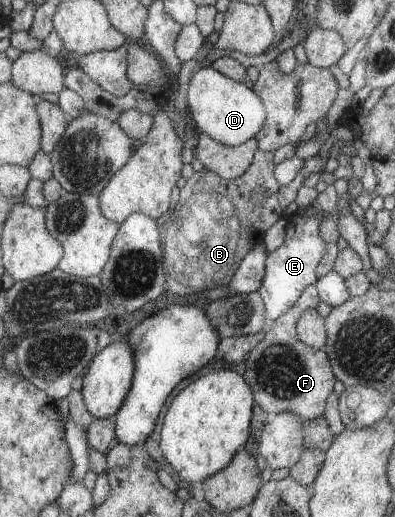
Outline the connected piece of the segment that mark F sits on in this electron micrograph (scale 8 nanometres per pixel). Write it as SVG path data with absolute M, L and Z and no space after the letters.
M315 284L306 287L295 305L271 323L271 329L247 355L245 379L253 388L257 405L270 416L293 411L302 420L312 420L324 415L327 398L335 385L332 362L324 349L309 347L296 331L304 311L319 304L319 295Z

